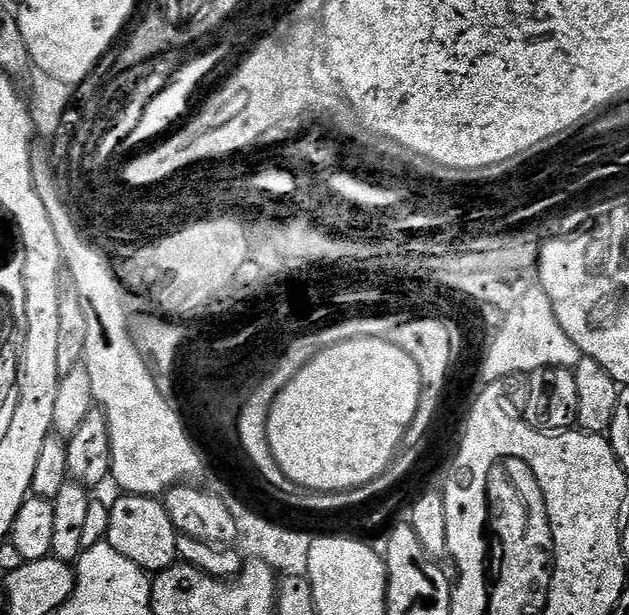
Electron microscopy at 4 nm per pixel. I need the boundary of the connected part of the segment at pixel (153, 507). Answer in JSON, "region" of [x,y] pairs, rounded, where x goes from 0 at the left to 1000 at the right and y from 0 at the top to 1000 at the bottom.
{"region":[[[194,802],[189,807],[183,818],[173,820],[175,846],[167,881],[175,883],[184,899],[203,906],[210,919],[234,932],[259,928],[285,914],[280,893],[285,867],[273,854],[273,841],[267,841],[262,816],[256,810],[235,805]]]}

